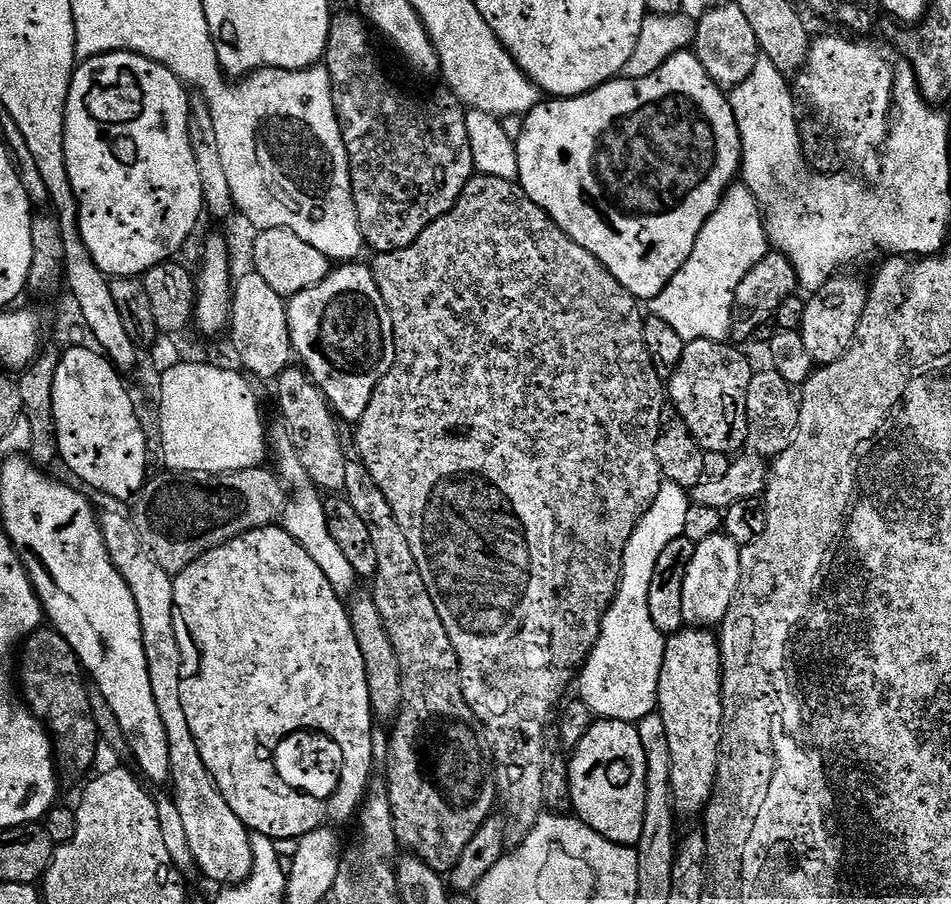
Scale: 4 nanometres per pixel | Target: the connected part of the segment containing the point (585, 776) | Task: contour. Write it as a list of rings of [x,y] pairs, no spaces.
[[[597,719],[578,746],[571,749],[570,786],[572,787],[571,807],[575,815],[615,844],[636,845],[642,838],[642,818],[646,810],[646,750],[642,750],[642,738],[638,738],[635,723],[626,720]]]

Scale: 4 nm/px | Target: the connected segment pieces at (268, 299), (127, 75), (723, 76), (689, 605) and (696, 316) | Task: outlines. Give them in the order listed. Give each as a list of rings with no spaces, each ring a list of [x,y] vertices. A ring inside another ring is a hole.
[[[248,270],[241,277],[239,275],[233,285],[229,334],[232,346],[243,364],[241,367],[251,377],[270,382],[289,367],[294,353],[289,338],[287,303],[255,270]]]
[[[107,52],[101,56],[92,56],[89,60],[83,61],[77,67],[76,73],[72,75],[72,85],[64,115],[66,170],[70,174],[70,186],[76,195],[76,205],[80,208],[80,233],[84,239],[84,245],[86,250],[90,250],[94,262],[109,278],[143,277],[144,273],[149,272],[152,267],[171,261],[176,256],[175,252],[191,238],[200,215],[202,217],[205,215],[202,178],[198,178],[198,162],[194,162],[194,150],[190,150],[190,134],[186,130],[189,107],[190,92],[186,85],[166,66],[140,56],[136,52]]]
[[[722,2],[697,19],[692,48],[711,80],[725,92],[740,86],[753,73],[760,55],[754,30],[734,2]]]
[[[717,534],[696,545],[682,582],[682,614],[685,625],[716,626],[724,621],[740,585],[740,549],[731,538]]]
[[[742,182],[728,185],[714,214],[702,226],[686,266],[650,302],[651,315],[662,318],[684,341],[727,341],[732,334],[732,311],[738,282],[762,262],[770,245],[764,229],[764,217],[754,194]]]

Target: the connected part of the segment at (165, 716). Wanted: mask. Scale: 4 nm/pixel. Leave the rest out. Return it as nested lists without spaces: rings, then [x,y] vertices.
[[[103,512],[99,513],[100,529],[104,535],[104,541],[108,547],[110,558],[114,562],[114,566],[122,574],[122,578],[126,578],[126,586],[130,586],[130,594],[134,594],[134,602],[138,606],[138,618],[142,622],[142,646],[146,650],[146,666],[150,670],[150,687],[154,689],[154,702],[158,702],[158,714],[162,714],[162,726],[166,726],[166,738],[170,742],[170,781],[171,791],[174,793],[174,799],[178,806],[178,814],[182,814],[182,823],[186,829],[186,838],[190,841],[190,850],[194,854],[196,867],[202,873],[205,872],[212,880],[217,880],[217,885],[231,886],[239,884],[241,880],[247,876],[248,871],[252,869],[252,851],[250,850],[250,829],[242,823],[238,818],[238,814],[234,814],[234,810],[230,810],[230,806],[226,802],[226,798],[220,792],[220,787],[214,782],[214,778],[206,770],[206,766],[202,762],[202,754],[198,754],[198,742],[194,742],[194,734],[190,734],[190,722],[186,722],[186,710],[182,710],[182,694],[180,693],[180,681],[184,679],[182,674],[182,654],[178,654],[178,634],[174,634],[174,590],[172,589],[173,577],[166,571],[162,570],[162,566],[158,566],[158,562],[148,553],[142,538],[138,534],[136,525],[132,523],[127,515],[124,516],[120,512]]]

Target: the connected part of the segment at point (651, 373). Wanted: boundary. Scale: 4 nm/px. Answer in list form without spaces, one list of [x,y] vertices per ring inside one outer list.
[[[479,174],[473,175],[467,186],[464,187],[464,193],[456,199],[455,206],[445,216],[434,221],[429,228],[422,230],[422,234],[410,247],[394,250],[393,252],[379,253],[375,259],[376,261],[371,261],[370,267],[374,274],[374,282],[378,282],[382,302],[386,302],[386,310],[390,310],[392,315],[396,357],[390,366],[390,370],[378,382],[378,386],[370,398],[370,406],[366,406],[366,414],[362,414],[362,418],[355,425],[356,437],[354,437],[354,443],[358,459],[364,464],[366,470],[370,470],[370,478],[374,478],[378,490],[382,490],[382,494],[386,494],[386,502],[390,502],[390,510],[394,510],[394,518],[398,522],[402,534],[406,534],[406,542],[410,542],[414,562],[418,562],[418,570],[422,574],[422,582],[426,582],[426,590],[430,590],[430,594],[434,598],[434,610],[438,610],[438,618],[442,618],[442,626],[446,626],[446,634],[450,634],[450,642],[454,646],[456,657],[460,659],[460,685],[464,691],[466,702],[472,708],[473,717],[481,725],[484,723],[488,727],[488,740],[492,743],[490,760],[494,765],[494,788],[498,793],[499,803],[504,803],[505,810],[503,809],[503,811],[510,817],[511,827],[513,824],[518,830],[517,833],[523,834],[532,827],[532,824],[540,817],[542,809],[545,807],[542,798],[542,754],[546,751],[546,748],[545,745],[539,744],[539,740],[544,736],[544,723],[547,722],[552,707],[556,703],[559,705],[565,699],[564,691],[571,684],[573,687],[574,677],[577,675],[578,669],[583,665],[592,645],[596,643],[600,636],[600,623],[604,621],[604,613],[608,611],[608,606],[615,598],[616,590],[620,586],[626,542],[630,542],[630,534],[634,534],[638,522],[644,517],[646,510],[650,510],[650,506],[655,502],[662,483],[656,443],[660,437],[660,425],[664,423],[666,415],[666,409],[664,409],[664,404],[666,408],[666,384],[663,379],[660,381],[661,369],[656,367],[655,362],[652,361],[646,350],[646,342],[644,341],[645,317],[640,316],[641,305],[636,297],[624,289],[622,282],[618,282],[618,278],[614,278],[614,274],[610,274],[606,270],[606,266],[602,262],[598,262],[598,258],[594,258],[594,254],[590,254],[590,250],[578,246],[578,242],[574,242],[574,238],[567,236],[525,194],[524,189],[520,187],[516,180],[481,176]]]

